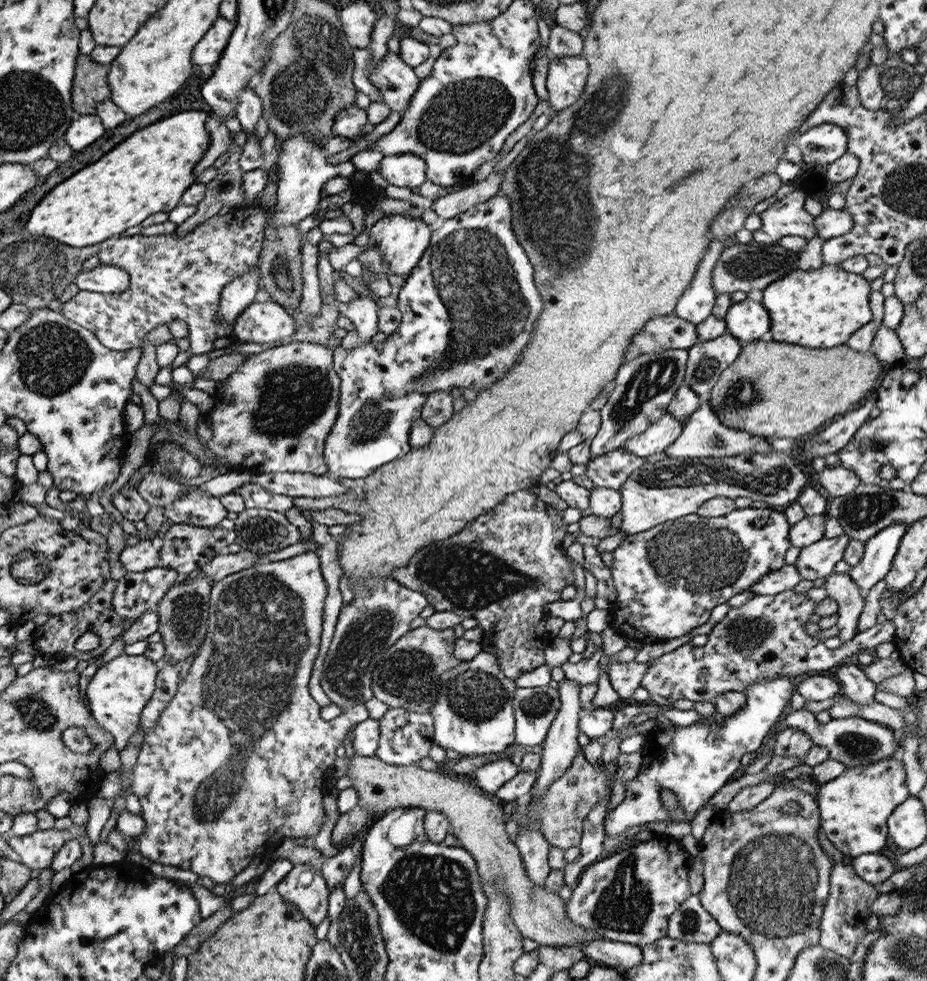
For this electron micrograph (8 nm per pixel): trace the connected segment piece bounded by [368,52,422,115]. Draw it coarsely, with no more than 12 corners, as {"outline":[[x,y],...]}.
{"outline":[[388,52],[368,80],[380,100],[404,114],[422,80]]}

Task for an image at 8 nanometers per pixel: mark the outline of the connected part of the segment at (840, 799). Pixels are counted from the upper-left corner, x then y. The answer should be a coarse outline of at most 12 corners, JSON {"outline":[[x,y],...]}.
{"outline":[[904,761],[848,767],[821,785],[820,827],[848,859],[890,841],[910,797]]}

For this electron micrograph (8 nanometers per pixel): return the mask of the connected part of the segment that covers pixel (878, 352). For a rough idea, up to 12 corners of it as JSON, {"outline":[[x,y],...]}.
{"outline":[[879,324],[871,346],[889,370],[908,358],[896,331]]}

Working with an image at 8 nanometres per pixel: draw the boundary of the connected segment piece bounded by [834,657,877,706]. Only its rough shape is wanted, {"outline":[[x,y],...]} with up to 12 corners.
{"outline":[[853,659],[834,669],[841,693],[866,706],[875,700],[877,683]]}

